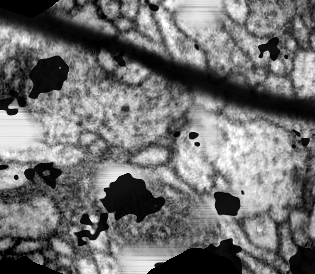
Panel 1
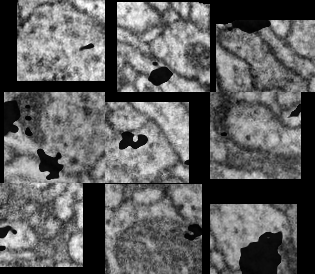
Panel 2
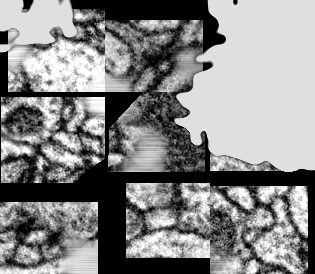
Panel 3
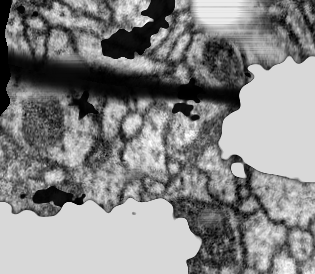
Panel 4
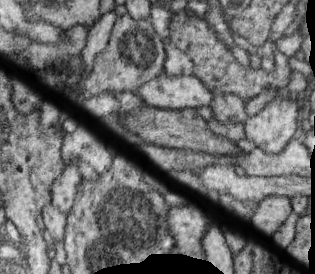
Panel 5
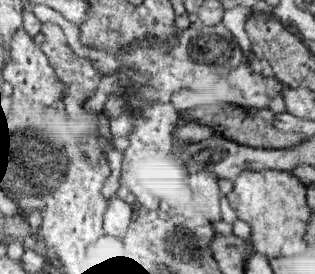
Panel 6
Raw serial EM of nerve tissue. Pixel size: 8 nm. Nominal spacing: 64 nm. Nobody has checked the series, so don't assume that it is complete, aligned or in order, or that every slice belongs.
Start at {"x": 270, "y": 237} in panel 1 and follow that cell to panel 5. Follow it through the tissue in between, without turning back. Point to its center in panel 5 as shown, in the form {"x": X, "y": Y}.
{"x": 188, "y": 221}

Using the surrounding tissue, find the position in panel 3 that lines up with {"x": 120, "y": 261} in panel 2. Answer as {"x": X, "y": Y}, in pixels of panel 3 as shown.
{"x": 217, "y": 210}

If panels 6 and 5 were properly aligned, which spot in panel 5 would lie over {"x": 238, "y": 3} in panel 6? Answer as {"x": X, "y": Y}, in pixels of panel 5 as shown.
{"x": 163, "y": 2}

